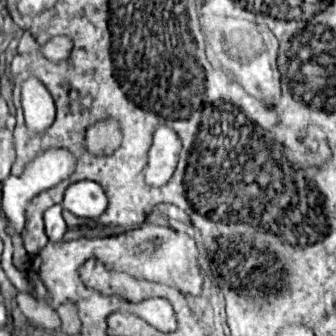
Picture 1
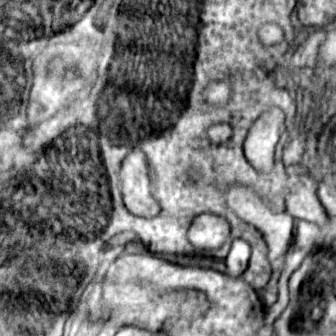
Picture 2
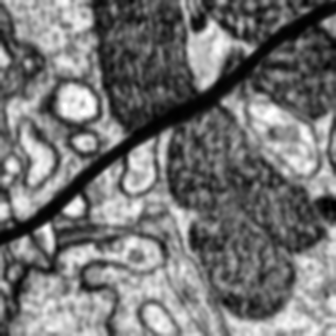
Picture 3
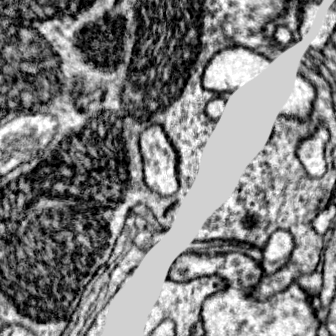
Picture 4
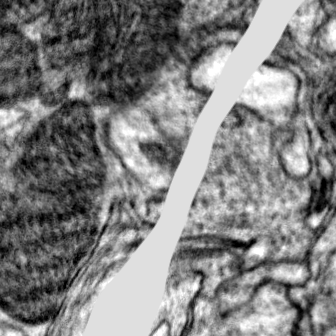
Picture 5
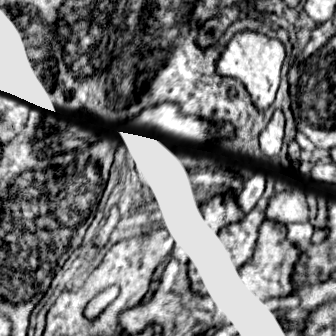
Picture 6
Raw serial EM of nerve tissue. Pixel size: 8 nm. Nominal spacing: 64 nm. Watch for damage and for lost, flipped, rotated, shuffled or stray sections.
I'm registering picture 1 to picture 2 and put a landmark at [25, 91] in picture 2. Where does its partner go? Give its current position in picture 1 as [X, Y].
[276, 70]

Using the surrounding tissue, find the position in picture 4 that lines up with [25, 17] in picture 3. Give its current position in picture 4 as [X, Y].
[288, 0]

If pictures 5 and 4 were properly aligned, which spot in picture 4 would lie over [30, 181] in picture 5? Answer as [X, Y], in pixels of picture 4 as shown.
[49, 183]

